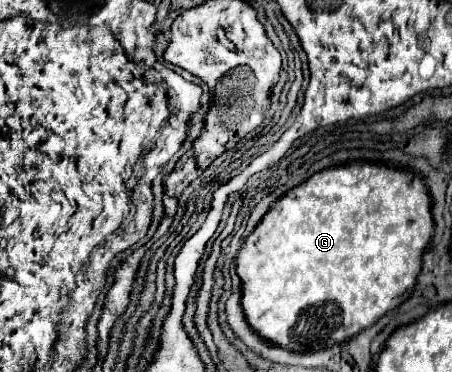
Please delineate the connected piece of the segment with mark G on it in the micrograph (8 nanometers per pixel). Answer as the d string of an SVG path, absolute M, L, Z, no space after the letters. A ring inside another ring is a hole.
M342 164L334 168L326 168L306 182L298 184L290 192L286 192L282 198L278 198L268 214L260 220L260 224L254 228L254 232L246 238L242 248L236 254L236 274L242 280L242 310L244 318L250 324L250 328L266 342L274 346L282 346L290 352L316 352L330 348L332 344L340 344L358 332L372 326L378 318L382 318L388 310L394 310L398 304L402 304L416 284L416 278L420 274L420 254L428 246L434 232L434 220L430 212L430 196L428 190L420 178L420 174L412 170L392 168L384 164Z

